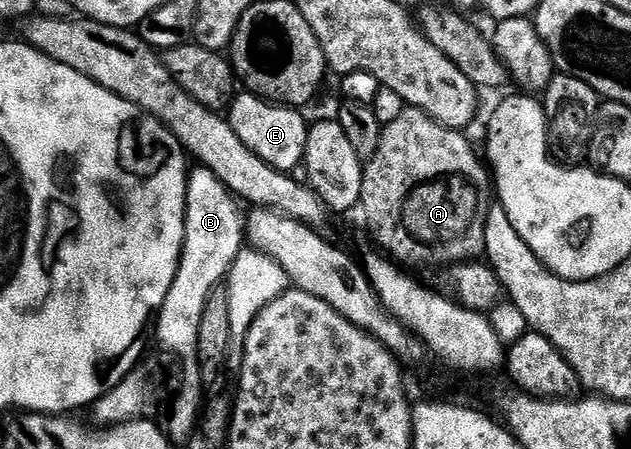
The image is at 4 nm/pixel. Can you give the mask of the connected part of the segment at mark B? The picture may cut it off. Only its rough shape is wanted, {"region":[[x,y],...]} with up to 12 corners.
{"region":[[191,168],[176,279],[158,341],[197,374],[204,303],[244,249],[244,213]]}

